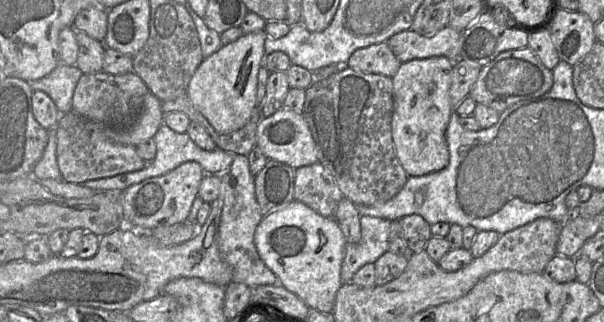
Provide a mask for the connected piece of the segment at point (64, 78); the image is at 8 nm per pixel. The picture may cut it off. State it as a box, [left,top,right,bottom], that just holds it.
[30,63,83,113]

